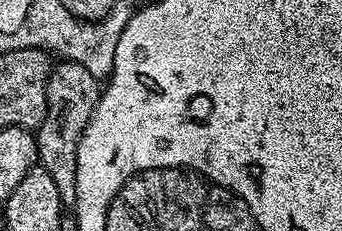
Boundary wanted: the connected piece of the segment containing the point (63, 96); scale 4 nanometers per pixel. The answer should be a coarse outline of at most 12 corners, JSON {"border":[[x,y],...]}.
{"border":[[62,59],[46,80],[38,165],[76,203],[80,139],[99,78]]}

